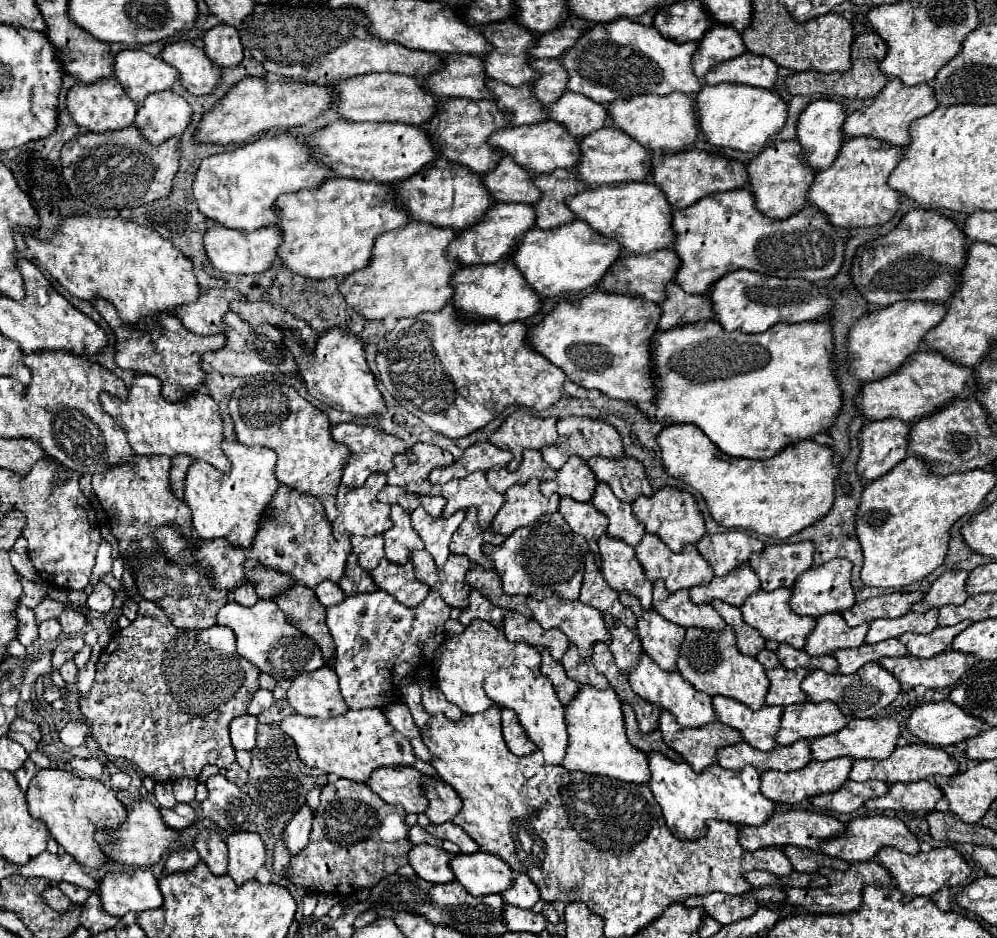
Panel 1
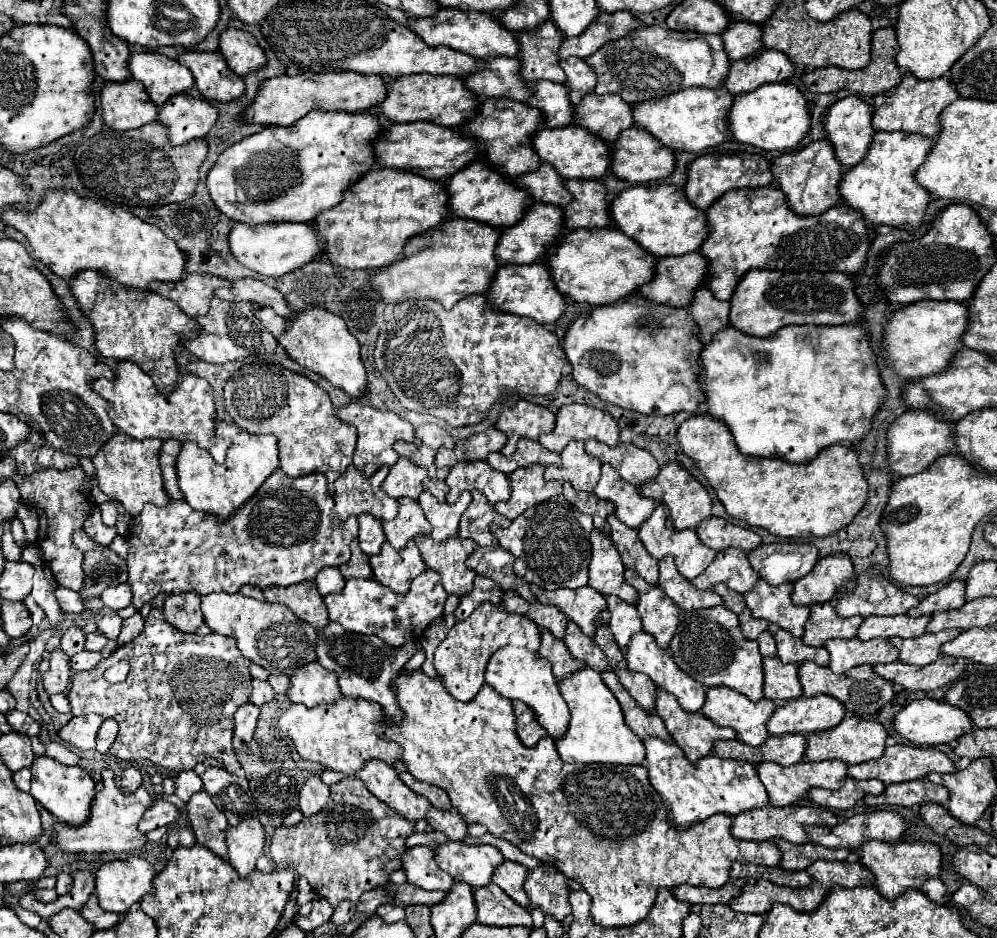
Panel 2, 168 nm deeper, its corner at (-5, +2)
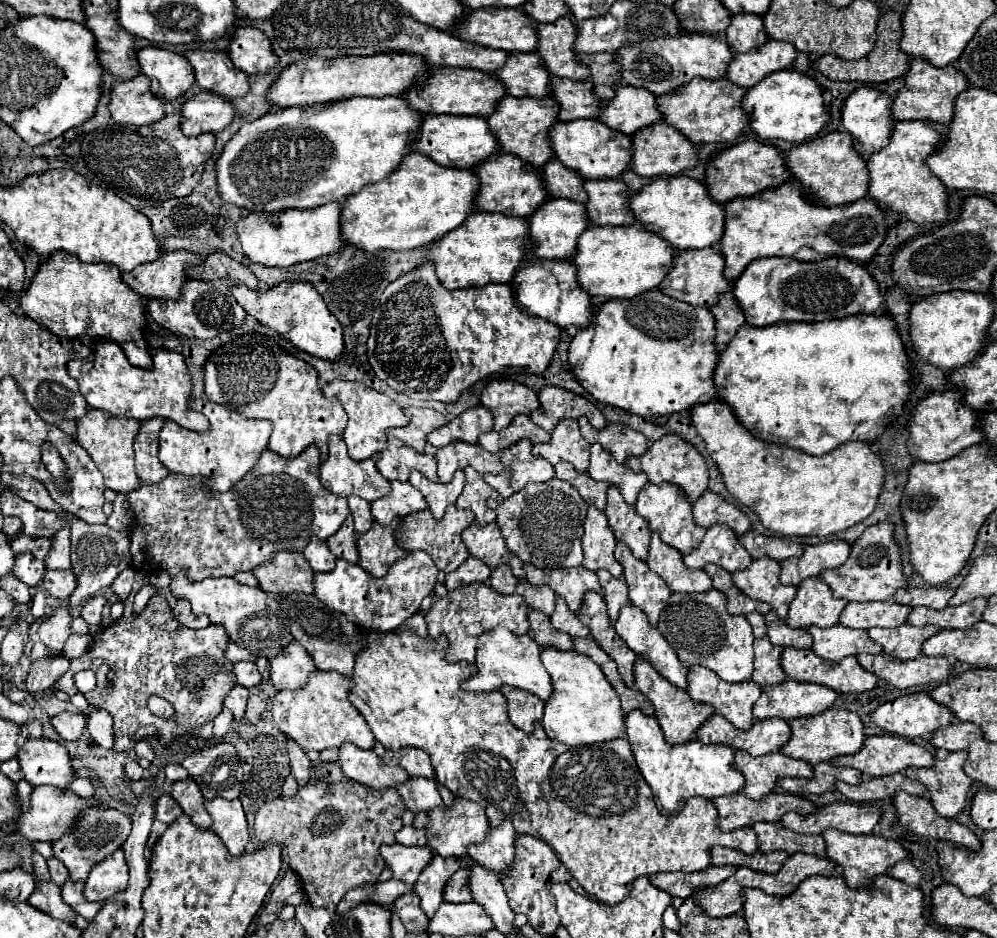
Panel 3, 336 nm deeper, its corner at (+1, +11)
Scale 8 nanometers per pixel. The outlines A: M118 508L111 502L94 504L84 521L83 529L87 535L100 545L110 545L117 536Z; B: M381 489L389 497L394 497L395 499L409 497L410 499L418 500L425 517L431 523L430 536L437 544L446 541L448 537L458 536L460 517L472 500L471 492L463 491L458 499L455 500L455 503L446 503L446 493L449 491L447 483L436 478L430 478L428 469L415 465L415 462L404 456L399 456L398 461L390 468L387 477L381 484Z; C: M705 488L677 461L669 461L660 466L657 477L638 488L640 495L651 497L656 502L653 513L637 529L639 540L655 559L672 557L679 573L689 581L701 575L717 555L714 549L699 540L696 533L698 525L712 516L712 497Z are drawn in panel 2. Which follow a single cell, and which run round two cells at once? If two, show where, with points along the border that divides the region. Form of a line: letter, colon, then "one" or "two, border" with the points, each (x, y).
A: two, border (100, 505), (101, 519), (106, 524), (114, 526)
B: two, border (418, 499), (418, 495), (424, 489), (427, 489), (436, 498), (445, 502)
C: two, border (656, 504), (660, 502), (667, 509), (672, 524), (676, 528), (691, 527), (695, 529)

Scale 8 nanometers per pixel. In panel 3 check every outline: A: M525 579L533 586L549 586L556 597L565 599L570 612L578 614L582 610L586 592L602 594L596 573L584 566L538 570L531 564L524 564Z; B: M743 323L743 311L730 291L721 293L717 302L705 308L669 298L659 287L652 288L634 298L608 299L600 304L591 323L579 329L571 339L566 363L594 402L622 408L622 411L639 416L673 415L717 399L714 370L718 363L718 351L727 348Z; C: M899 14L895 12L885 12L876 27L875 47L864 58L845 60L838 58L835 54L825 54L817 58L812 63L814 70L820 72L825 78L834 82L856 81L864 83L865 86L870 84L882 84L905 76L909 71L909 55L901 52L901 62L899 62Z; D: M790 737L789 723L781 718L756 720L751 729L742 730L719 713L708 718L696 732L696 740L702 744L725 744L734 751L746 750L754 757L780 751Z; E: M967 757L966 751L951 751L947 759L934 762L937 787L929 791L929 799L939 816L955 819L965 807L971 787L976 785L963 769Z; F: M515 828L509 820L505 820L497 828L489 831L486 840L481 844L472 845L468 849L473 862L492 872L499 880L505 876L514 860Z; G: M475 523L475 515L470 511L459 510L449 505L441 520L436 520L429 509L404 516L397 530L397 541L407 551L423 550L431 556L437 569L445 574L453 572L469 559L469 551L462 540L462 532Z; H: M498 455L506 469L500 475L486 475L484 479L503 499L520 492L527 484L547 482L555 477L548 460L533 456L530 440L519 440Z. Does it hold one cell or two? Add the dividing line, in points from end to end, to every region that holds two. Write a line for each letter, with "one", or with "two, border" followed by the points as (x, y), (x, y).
A: one
B: two, border (707, 309), (711, 312), (714, 319), (715, 333), (713, 340), (717, 351)
C: one
D: one
E: one
F: one
G: one
H: one

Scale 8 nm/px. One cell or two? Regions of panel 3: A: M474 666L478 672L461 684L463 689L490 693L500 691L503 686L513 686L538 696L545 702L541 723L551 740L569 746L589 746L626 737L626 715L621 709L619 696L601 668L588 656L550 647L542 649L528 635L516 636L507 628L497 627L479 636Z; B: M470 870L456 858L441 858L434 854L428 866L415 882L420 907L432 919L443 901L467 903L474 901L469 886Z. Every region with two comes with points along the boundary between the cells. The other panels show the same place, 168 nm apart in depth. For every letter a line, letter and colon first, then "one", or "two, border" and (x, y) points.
A: two, border (542, 649), (540, 651), (540, 662), (552, 683), (552, 693), (544, 701)
B: two, border (463, 866), (444, 885), (444, 900)

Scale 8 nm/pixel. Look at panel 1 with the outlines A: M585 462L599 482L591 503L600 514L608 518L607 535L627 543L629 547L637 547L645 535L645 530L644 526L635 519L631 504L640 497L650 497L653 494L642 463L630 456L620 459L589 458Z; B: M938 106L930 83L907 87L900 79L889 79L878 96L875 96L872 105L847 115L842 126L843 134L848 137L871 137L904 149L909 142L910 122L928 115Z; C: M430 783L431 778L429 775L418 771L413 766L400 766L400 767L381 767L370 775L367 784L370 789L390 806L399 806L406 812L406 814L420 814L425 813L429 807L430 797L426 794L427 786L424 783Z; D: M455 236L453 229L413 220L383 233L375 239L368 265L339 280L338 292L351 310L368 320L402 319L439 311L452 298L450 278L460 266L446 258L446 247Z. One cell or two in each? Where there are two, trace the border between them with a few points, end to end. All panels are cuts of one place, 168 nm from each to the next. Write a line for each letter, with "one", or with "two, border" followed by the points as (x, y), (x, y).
A: two, border (599, 482), (603, 482), (620, 499), (630, 504)
B: one
C: one
D: one

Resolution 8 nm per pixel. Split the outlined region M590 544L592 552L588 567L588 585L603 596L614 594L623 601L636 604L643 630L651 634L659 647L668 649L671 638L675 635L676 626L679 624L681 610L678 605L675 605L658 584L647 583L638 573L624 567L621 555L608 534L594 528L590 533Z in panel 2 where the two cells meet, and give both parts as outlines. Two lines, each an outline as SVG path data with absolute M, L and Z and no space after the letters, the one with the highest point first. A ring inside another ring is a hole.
M594 528L590 533L590 544L592 552L588 567L588 585L603 596L614 594L623 601L636 604L637 589L626 583L626 568L608 534Z
M625 569L624 577L637 589L637 611L644 631L651 634L657 645L668 649L671 638L679 624L680 608L669 598L658 584L647 583L632 569Z

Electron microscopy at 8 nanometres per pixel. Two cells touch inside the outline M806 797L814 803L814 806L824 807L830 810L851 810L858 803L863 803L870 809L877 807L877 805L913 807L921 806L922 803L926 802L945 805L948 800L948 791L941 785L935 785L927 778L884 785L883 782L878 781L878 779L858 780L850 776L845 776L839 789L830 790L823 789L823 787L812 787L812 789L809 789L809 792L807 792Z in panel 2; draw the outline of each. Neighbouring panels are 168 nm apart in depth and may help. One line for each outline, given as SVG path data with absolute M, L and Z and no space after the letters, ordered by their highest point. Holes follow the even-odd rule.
M845 776L839 789L830 790L823 787L812 787L807 792L807 798L814 806L833 809L851 810L858 803L862 802L865 795L879 795L885 790L885 785L878 779L858 780Z
M916 779L903 783L887 784L879 795L865 795L862 797L864 805L870 809L877 805L892 805L913 807L922 803L932 802L945 805L948 800L948 791L941 785L935 785L929 779Z

